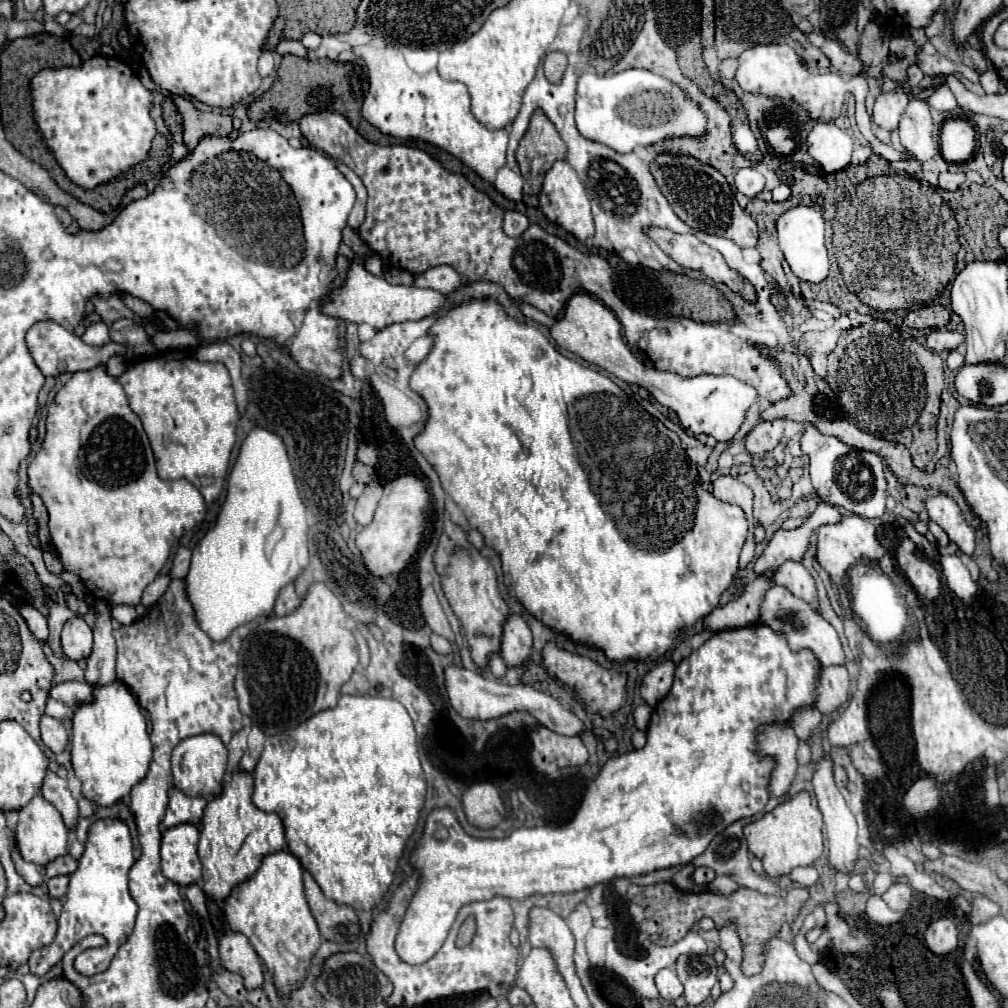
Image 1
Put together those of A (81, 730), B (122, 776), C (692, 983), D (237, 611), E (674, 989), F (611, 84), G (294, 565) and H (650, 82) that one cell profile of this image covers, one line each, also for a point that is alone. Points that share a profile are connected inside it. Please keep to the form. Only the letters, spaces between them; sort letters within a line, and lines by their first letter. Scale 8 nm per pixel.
A B
C
D G
E
F H

